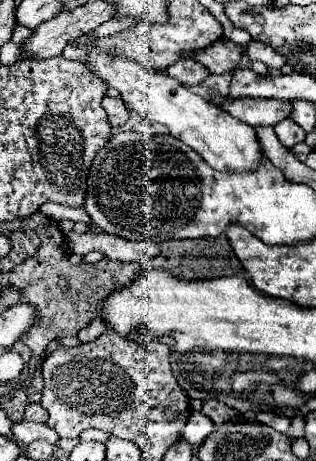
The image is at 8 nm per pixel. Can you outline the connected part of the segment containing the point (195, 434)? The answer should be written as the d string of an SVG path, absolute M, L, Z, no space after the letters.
M195 411L195 413L189 415L189 419L187 419L187 423L185 423L183 439L187 439L191 445L201 445L211 431L213 431L211 419L205 417L203 413Z

